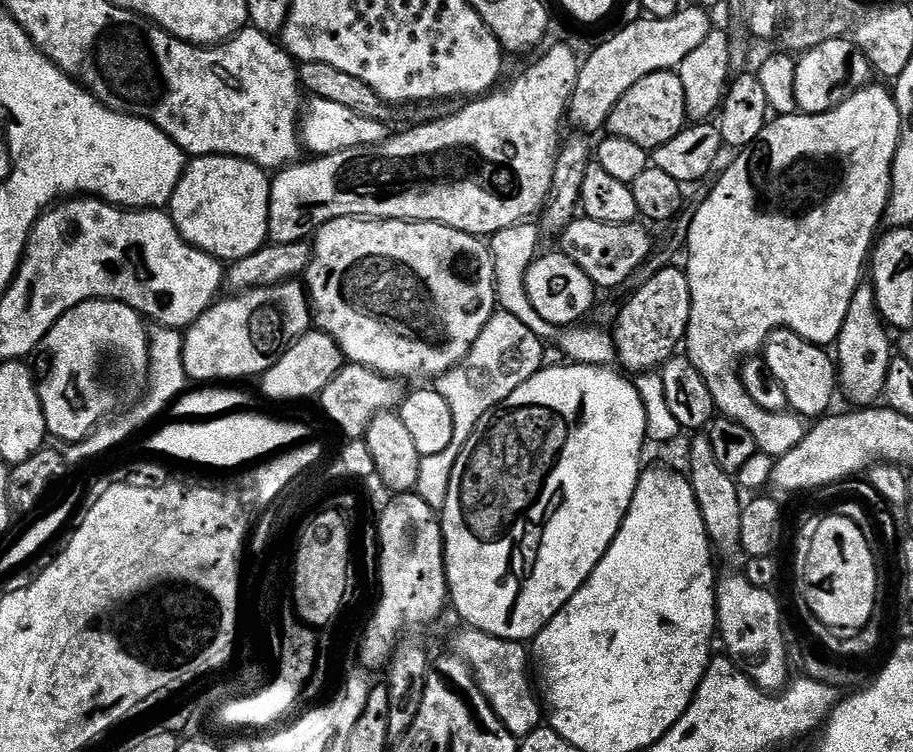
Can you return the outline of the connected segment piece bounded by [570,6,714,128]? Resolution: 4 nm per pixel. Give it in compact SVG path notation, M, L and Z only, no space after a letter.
M699 6L681 7L670 18L643 18L625 26L621 32L604 40L580 65L580 74L570 105L571 119L588 128L605 125L614 106L634 86L655 72L671 72L679 69L686 54L698 50L699 44L713 31L714 24L708 21L709 13Z

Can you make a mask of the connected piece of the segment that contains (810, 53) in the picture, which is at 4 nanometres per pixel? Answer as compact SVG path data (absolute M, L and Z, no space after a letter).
M841 38L822 42L807 49L797 59L794 94L796 106L801 113L817 116L837 108L846 98L850 98L870 80L870 65L851 39Z

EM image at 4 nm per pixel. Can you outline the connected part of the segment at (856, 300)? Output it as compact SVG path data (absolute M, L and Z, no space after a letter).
M861 286L850 302L846 322L840 331L840 339L835 345L838 376L842 381L843 391L845 388L857 400L857 405L872 406L883 397L886 374L894 355L894 344L893 341L892 344L888 341L887 331L889 332L889 329L876 308L875 291L871 287Z

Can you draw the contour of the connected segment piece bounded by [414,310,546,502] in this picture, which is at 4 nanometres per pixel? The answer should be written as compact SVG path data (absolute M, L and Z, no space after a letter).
M498 310L490 322L486 322L482 334L478 334L478 342L474 342L463 362L454 365L446 374L435 377L434 390L446 398L446 406L450 406L450 414L454 414L454 438L450 438L450 446L446 446L442 454L423 457L420 477L414 489L421 501L444 501L450 490L450 474L454 470L454 462L458 462L458 454L462 454L470 434L474 434L474 426L482 422L487 412L506 402L506 398L510 398L510 394L514 394L522 382L540 371L545 363L544 348L545 341L536 336L534 330L518 322L514 314Z

